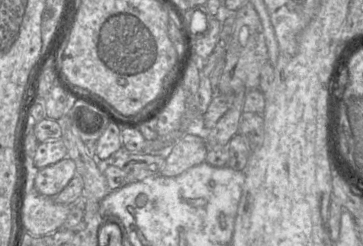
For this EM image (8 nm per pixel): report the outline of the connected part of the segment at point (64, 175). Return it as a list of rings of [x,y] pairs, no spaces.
[[[66,157],[57,163],[39,169],[34,179],[34,188],[44,196],[53,197],[61,192],[76,174],[75,162]]]

